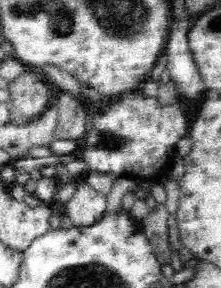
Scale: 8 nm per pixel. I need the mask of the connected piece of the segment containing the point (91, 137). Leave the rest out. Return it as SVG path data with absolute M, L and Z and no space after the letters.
M124 91L117 96L110 96L110 100L112 98L114 98L114 103L110 107L106 107L104 111L92 111L92 109L88 111L84 133L86 147L82 149L81 160L91 171L132 178L137 183L142 180L154 184L160 183L163 178L170 175L172 162L176 157L174 149L176 143L185 137L184 133L190 131L190 125L188 125L184 113L180 111L180 103L174 103L170 107L160 107L156 97L144 99L142 91L136 91L136 93L125 93Z

